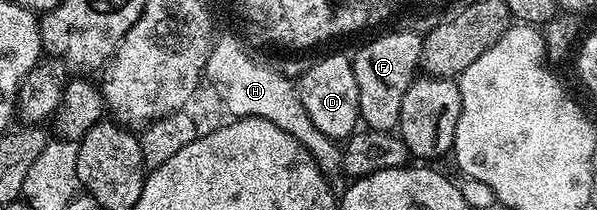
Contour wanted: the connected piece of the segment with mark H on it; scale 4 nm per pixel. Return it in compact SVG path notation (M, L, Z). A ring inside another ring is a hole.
M221 33L211 44L209 59L210 73L216 73L216 85L222 95L228 95L228 111L235 118L256 116L272 121L280 129L292 133L301 144L312 153L321 170L328 175L339 172L342 165L341 146L312 123L310 115L304 109L303 101L298 95L295 82L280 72L256 61L245 49L243 43L232 33ZM228 65L232 65L232 81L228 75Z

